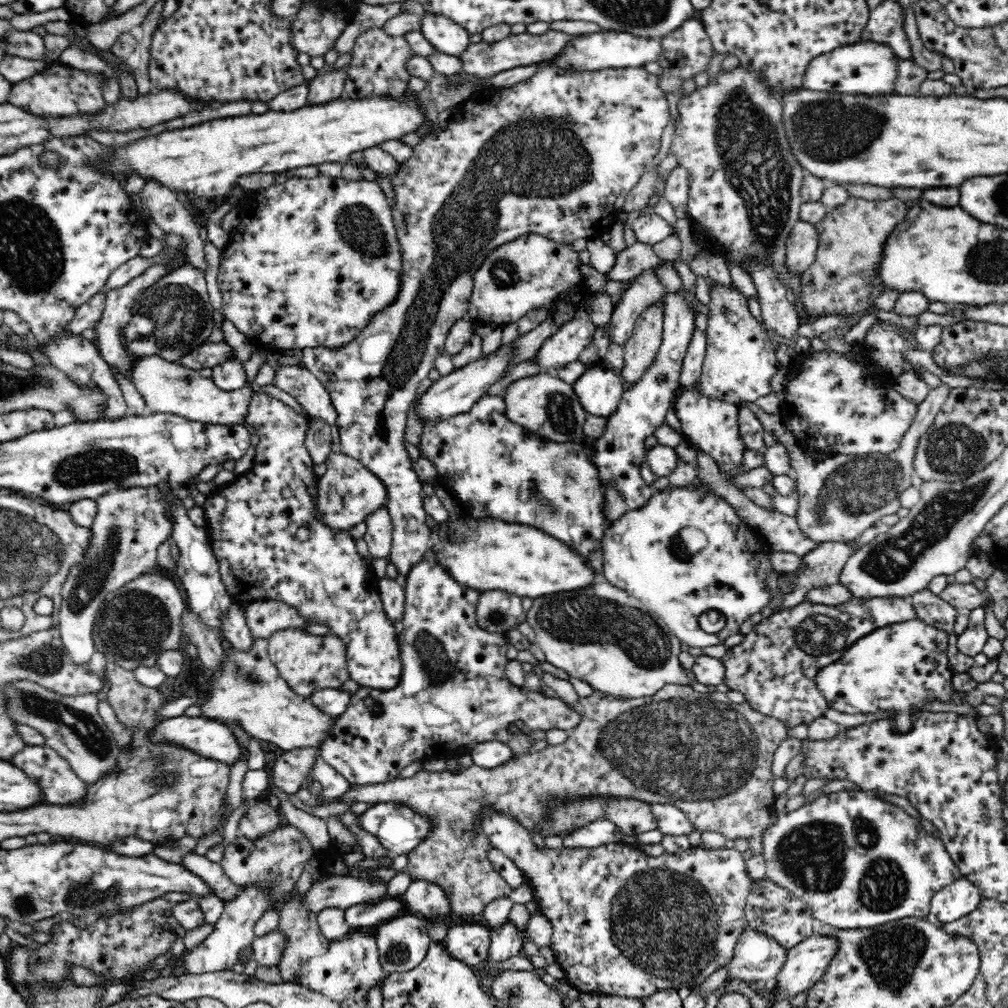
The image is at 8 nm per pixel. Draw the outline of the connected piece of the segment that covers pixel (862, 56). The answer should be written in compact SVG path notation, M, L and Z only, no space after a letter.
M860 41L836 48L811 60L806 66L802 87L808 90L843 92L852 95L895 94L894 82L898 76L898 57L890 45L876 41Z

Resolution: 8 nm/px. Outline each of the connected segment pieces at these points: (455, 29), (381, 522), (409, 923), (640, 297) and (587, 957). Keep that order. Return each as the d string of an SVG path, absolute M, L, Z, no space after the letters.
M442 14L421 16L421 33L442 54L459 57L470 44L470 33L456 21Z
M386 506L372 512L366 520L367 530L363 538L369 546L371 558L387 558L390 556L393 540L393 520Z
M406 912L375 927L378 961L386 974L408 971L423 962L431 943L426 921L421 916Z
M654 269L641 272L621 294L621 299L615 304L615 310L610 320L608 337L612 344L622 345L633 335L633 328L638 316L652 304L664 300L664 285L656 277Z
M482 808L481 827L488 835L491 845L510 858L517 868L522 870L525 878L533 887L535 898L538 904L538 911L541 912L552 923L552 938L549 946L554 951L555 962L564 969L564 978L578 991L584 993L597 993L604 995L616 995L624 997L644 998L664 989L676 989L686 987L694 989L698 987L712 972L728 965L733 958L733 953L739 936L748 927L748 919L744 912L748 894L752 890L754 880L746 867L746 855L737 852L734 848L704 849L701 846L691 847L677 854L666 854L654 858L647 856L639 847L621 846L620 844L602 844L597 848L562 848L539 850L534 842L532 834L528 833L514 818L490 811L489 808Z

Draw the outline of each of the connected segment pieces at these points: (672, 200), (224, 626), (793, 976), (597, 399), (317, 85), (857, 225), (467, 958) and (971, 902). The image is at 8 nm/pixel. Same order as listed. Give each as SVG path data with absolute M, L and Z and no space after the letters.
M678 165L666 179L662 200L667 200L670 210L674 210L678 218L688 217L688 190L690 190L690 171Z
M237 602L232 603L228 607L226 616L222 618L221 630L223 630L223 638L232 646L240 648L240 651L249 651L254 642L247 624L241 606Z
M815 931L788 949L786 963L773 981L778 985L778 993L792 999L811 988L828 970L839 949L840 941L822 931Z
M605 362L591 364L576 380L574 391L588 414L608 418L616 412L627 385Z
M346 67L340 69L323 69L308 84L308 100L306 104L315 105L344 96L344 80L348 78Z
M849 196L844 204L827 211L826 216L815 224L819 240L815 261L801 274L799 301L808 314L814 318L846 318L873 306L884 244L892 230L904 220L906 210L902 200L893 196L873 201Z
M462 922L449 927L445 950L457 960L468 966L481 965L489 958L490 926L477 922Z
M963 877L936 892L929 912L936 914L941 923L951 923L974 911L981 898L979 889Z

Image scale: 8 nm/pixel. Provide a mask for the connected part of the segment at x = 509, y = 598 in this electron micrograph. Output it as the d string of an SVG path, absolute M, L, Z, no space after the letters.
M499 590L480 591L476 619L482 629L491 633L503 633L514 629L526 613L522 597Z

